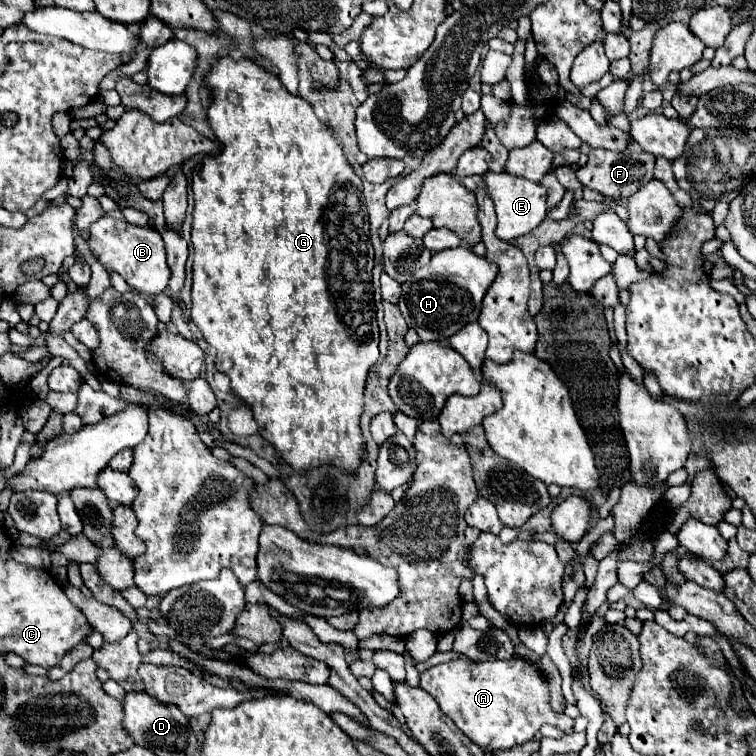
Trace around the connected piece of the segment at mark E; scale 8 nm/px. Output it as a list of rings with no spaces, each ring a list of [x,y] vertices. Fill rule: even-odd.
[[[487,172],[485,176],[467,176],[463,178],[463,186],[465,188],[477,188],[481,184],[481,180],[487,180],[487,190],[495,202],[495,210],[497,210],[497,228],[495,228],[495,236],[499,236],[501,240],[513,240],[517,236],[523,236],[527,232],[531,232],[533,228],[537,228],[541,224],[541,220],[547,214],[547,190],[541,184],[535,184],[531,180],[523,180],[517,176],[511,176],[507,172],[501,174],[493,174]]]

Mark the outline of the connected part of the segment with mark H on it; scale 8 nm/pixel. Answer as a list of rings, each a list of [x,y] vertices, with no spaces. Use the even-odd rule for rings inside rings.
[[[447,248],[433,254],[431,262],[419,268],[413,274],[411,282],[403,284],[403,298],[399,298],[397,304],[409,328],[413,328],[421,336],[421,340],[445,342],[451,334],[459,332],[461,326],[479,318],[481,300],[495,280],[497,272],[499,270],[493,266],[493,262],[487,262],[485,258],[473,254],[471,248]]]

